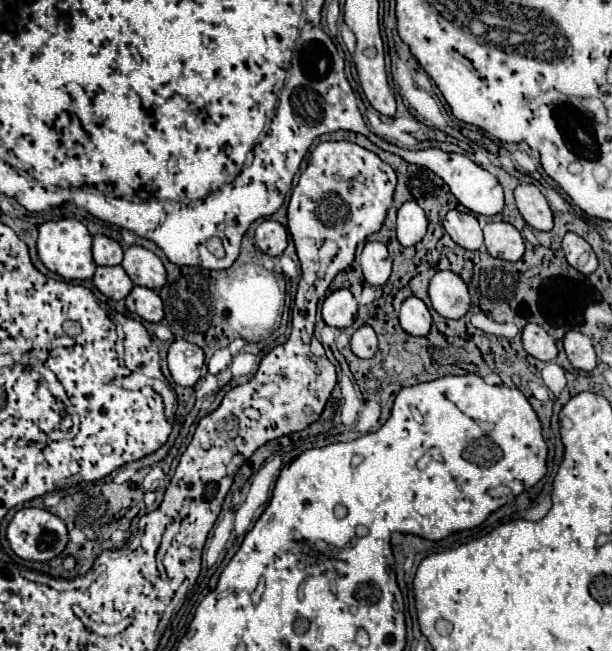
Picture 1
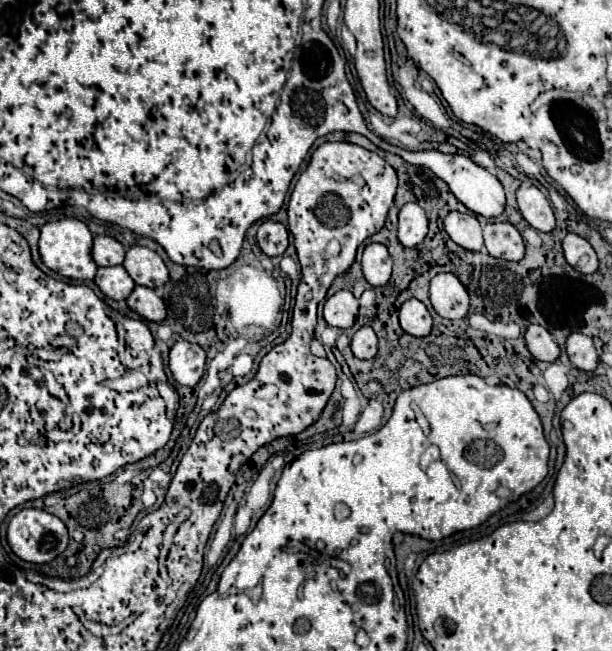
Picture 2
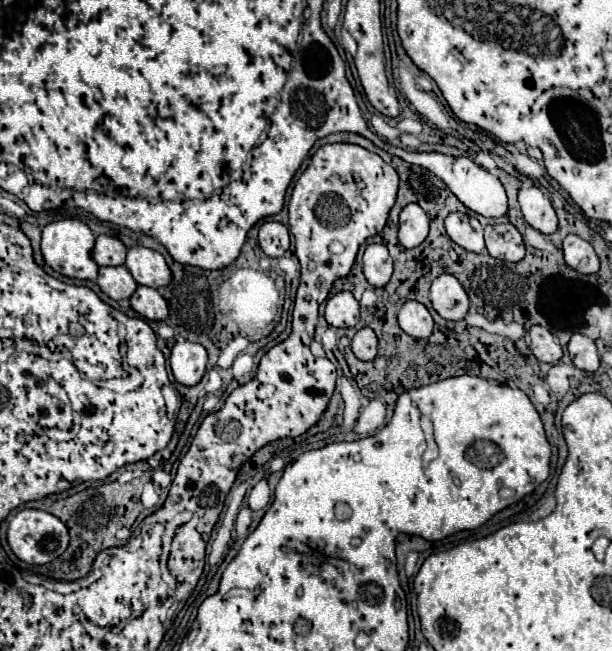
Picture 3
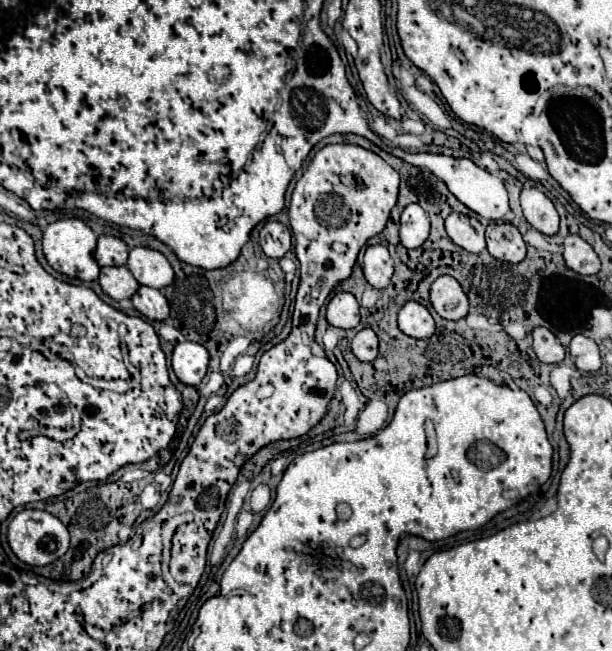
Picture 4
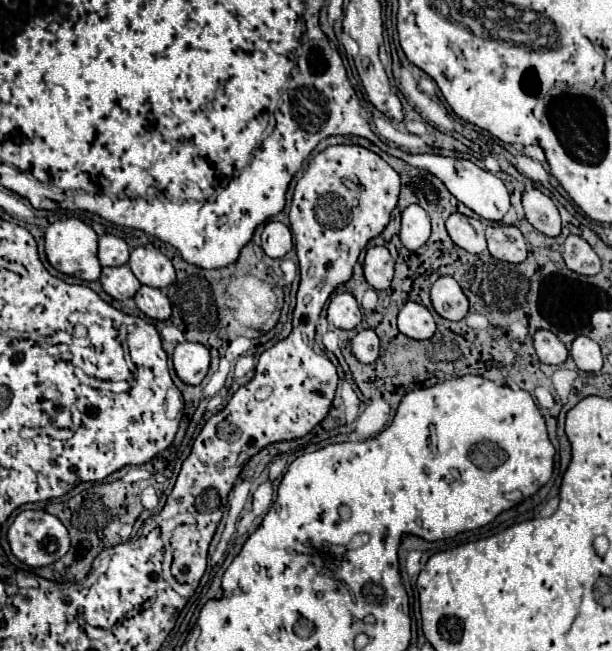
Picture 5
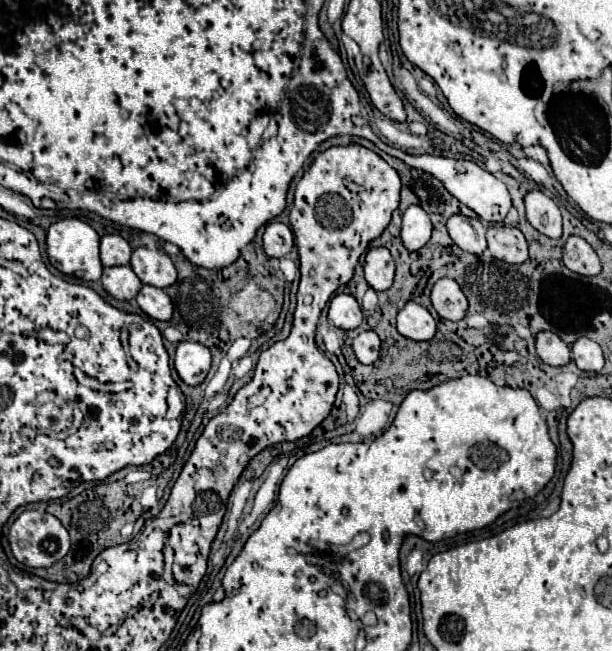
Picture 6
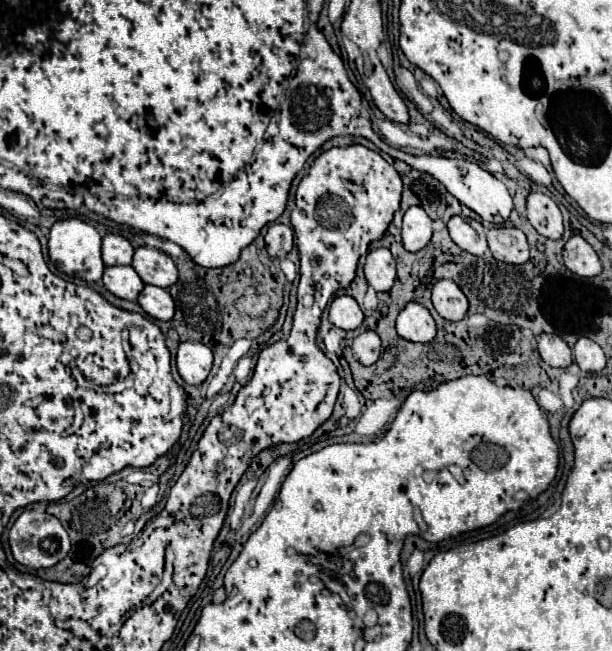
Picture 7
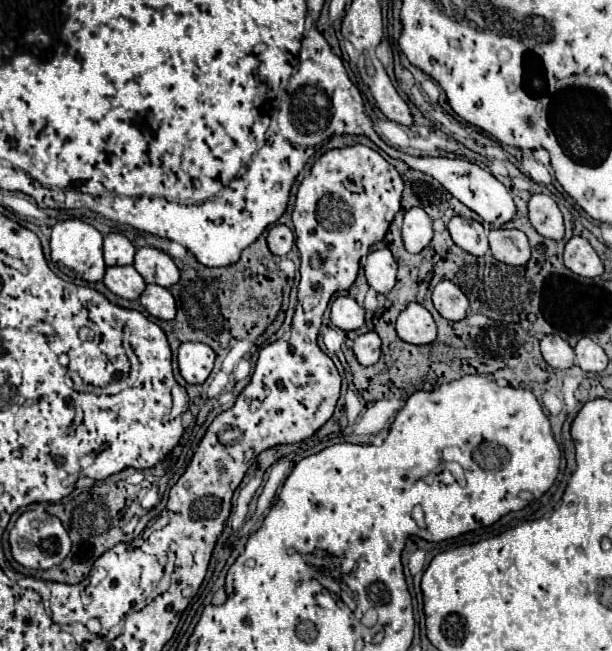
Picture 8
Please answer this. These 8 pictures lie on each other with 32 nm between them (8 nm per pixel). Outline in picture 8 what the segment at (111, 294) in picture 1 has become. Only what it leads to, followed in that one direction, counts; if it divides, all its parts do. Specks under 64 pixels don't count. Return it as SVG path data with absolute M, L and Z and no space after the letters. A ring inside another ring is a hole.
M134 266L106 268L104 284L112 294L116 294L120 298L126 298L126 300L136 300L146 288L144 278L136 272Z

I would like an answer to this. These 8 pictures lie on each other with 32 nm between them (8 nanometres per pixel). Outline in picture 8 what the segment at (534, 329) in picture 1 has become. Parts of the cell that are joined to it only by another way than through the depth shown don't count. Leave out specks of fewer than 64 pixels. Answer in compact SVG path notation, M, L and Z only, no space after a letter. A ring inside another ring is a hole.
M556 334L544 336L540 340L540 352L542 352L542 358L552 368L570 368L576 364L576 356L574 356L572 346Z

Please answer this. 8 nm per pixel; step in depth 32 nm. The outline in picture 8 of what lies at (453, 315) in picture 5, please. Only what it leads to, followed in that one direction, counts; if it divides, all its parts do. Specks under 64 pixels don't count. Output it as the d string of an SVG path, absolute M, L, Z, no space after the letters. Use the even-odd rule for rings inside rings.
M442 280L436 284L436 288L432 290L432 302L434 302L434 308L440 312L440 316L452 322L462 320L468 310L468 298L450 280Z

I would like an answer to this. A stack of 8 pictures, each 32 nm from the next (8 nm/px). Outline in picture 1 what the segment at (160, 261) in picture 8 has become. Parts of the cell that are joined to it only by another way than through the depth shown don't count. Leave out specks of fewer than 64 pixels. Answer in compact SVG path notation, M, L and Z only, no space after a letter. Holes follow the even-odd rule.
M142 246L126 248L124 260L120 266L124 268L124 272L130 276L130 280L136 286L160 290L166 282L166 270L164 270L160 258Z

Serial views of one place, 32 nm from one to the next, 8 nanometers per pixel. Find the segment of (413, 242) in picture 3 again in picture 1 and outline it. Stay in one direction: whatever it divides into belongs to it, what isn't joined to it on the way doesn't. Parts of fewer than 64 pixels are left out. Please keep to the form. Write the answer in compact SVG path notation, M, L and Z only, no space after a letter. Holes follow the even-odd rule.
M402 204L396 220L396 236L402 246L418 244L426 234L426 214L420 212L418 204Z

